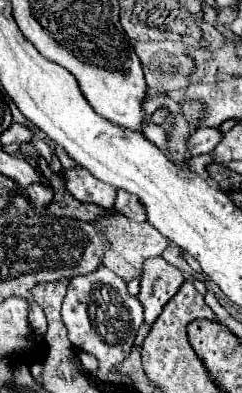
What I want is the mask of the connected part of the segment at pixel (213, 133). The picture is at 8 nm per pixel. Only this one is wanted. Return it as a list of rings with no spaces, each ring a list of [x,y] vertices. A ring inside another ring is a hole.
[[[202,128],[196,130],[196,134],[192,134],[188,138],[188,152],[190,156],[200,156],[200,154],[208,154],[210,150],[214,150],[214,146],[222,140],[222,134],[218,128]]]

